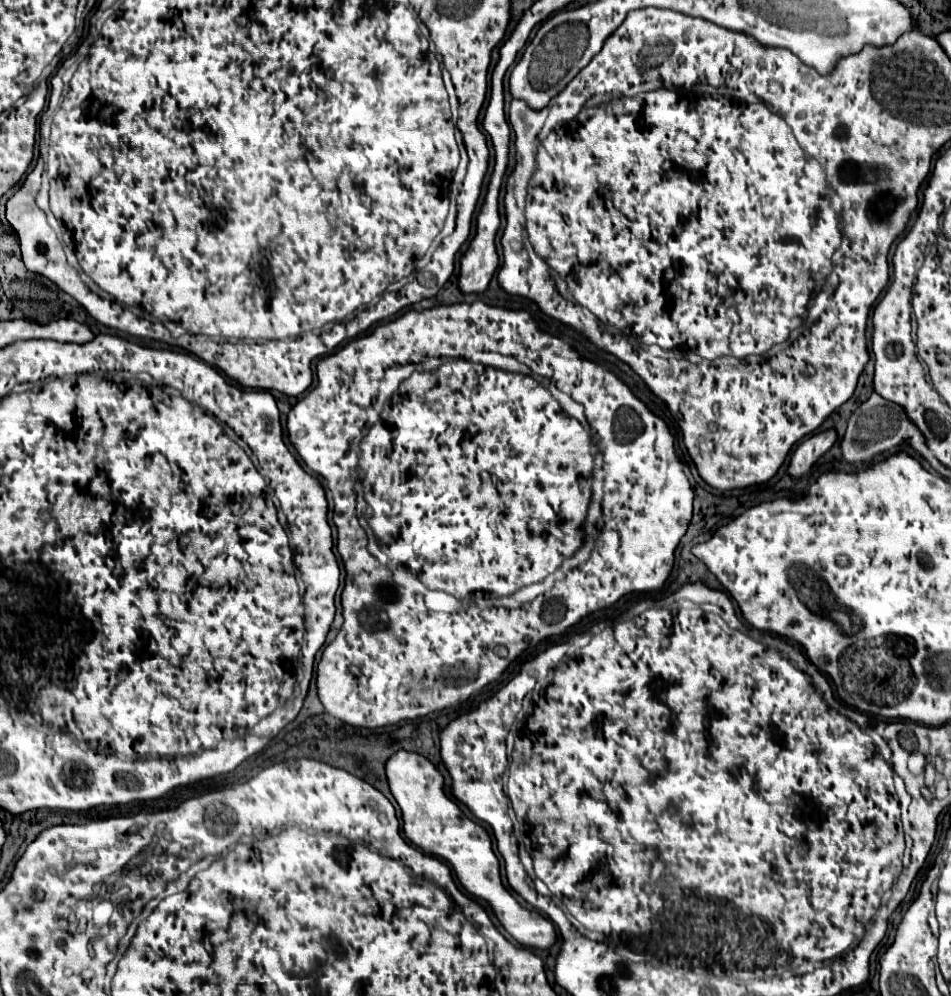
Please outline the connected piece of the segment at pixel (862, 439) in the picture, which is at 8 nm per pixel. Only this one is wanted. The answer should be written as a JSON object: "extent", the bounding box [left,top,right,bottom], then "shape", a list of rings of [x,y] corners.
{"extent":[841,392,935,464],"shape":[[[873,392],[869,396],[869,400],[865,400],[851,414],[845,438],[841,442],[841,450],[843,450],[843,458],[847,462],[857,464],[857,462],[869,462],[875,454],[883,452],[883,450],[889,450],[889,448],[897,446],[899,442],[909,442],[929,464],[935,460],[933,452],[925,444],[925,436],[921,434],[921,430],[917,430],[917,426],[913,426],[913,422],[909,422],[909,416],[905,414],[905,408],[897,406],[897,404],[885,400],[885,398],[879,398],[879,394]]]}

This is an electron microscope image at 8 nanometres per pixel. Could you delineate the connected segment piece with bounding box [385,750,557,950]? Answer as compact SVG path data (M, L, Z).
M399 750L387 760L385 774L391 794L395 796L401 808L405 836L423 852L449 862L463 888L469 894L487 900L493 912L497 914L499 922L503 924L503 928L521 946L537 948L537 950L551 948L557 942L555 926L547 918L543 918L537 910L521 908L521 904L503 888L499 874L499 860L493 854L493 844L487 830L475 824L473 820L465 818L457 802L445 792L445 778L437 770L437 766L417 752Z

